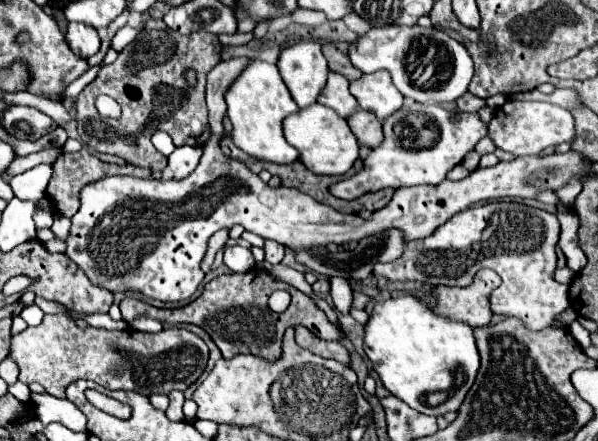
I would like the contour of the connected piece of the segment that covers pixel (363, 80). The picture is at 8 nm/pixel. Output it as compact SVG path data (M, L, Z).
M387 70L363 74L359 80L351 82L351 94L363 110L373 112L381 122L403 106L403 94L391 82Z

